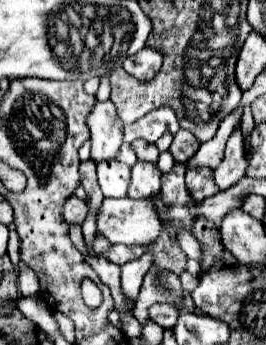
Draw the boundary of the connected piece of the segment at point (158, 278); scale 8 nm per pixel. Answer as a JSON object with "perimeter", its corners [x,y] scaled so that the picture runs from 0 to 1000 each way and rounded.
{"perimeter":[[[560,783],[545,812],[538,812],[538,829],[530,829],[530,846],[523,846],[523,864],[515,864],[515,881],[508,881],[508,922],[545,939],[553,933],[553,899],[575,875],[650,875],[665,881],[673,875],[673,852],[680,852],[680,817],[658,794],[628,788],[628,783]]]}

